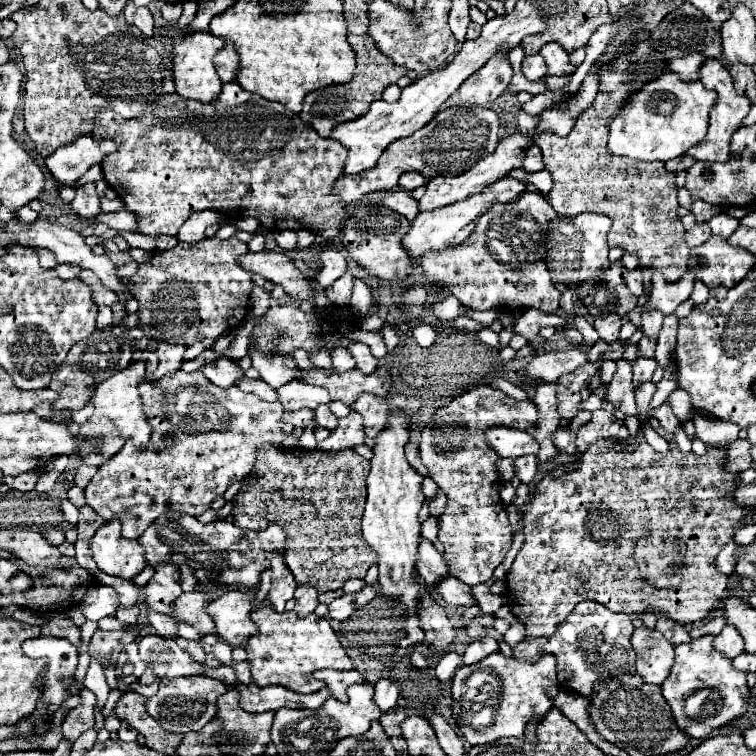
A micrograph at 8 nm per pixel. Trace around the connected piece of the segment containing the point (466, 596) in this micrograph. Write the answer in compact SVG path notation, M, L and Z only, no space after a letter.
M449 576L443 578L443 582L439 582L439 586L435 588L435 592L451 606L471 606L475 602L471 588L467 588L463 582L459 582L457 578Z

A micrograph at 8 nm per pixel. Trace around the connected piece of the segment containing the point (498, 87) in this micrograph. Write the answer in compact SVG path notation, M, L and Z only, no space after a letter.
M497 54L471 78L467 78L467 82L463 82L463 86L451 98L447 98L443 110L451 106L483 106L487 102L493 102L507 90L511 76L513 70L509 64L509 56Z

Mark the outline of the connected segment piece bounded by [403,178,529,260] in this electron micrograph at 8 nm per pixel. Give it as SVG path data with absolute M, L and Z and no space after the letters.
M501 178L499 182L491 184L483 192L471 194L461 202L455 202L451 206L443 206L443 208L431 210L431 212L419 212L419 216L411 222L409 232L403 236L403 248L411 254L413 260L417 260L429 250L449 250L453 246L459 246L473 232L477 218L483 216L493 204L511 202L519 194L523 194L527 188L529 188L527 182L521 182L521 180L515 180L515 178Z

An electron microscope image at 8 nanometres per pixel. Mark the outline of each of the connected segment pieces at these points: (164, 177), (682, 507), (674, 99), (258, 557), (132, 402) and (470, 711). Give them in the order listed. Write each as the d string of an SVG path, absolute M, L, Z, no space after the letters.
M237 82L223 84L221 94L209 104L167 94L139 114L139 118L125 120L113 110L101 110L91 134L95 134L95 138L115 140L115 154L103 158L101 164L103 178L125 202L125 208L137 214L141 234L177 236L183 222L193 212L203 210L215 210L231 218L253 216L267 230L287 226L287 230L295 232L309 230L325 240L333 240L341 232L345 206L331 194L331 186L343 174L347 150L331 138L321 138L311 126L303 124L295 112L241 90Z
M643 428L637 432L636 438L640 440L638 450L633 454L627 452L618 452L611 450L619 441L613 439L600 440L589 447L589 450L583 454L583 460L577 470L573 472L563 472L563 468L557 468L553 472L547 472L545 478L537 484L535 496L531 502L525 506L523 514L523 530L525 530L525 542L507 574L507 604L511 612L519 618L519 622L525 624L525 636L527 638L537 638L537 636L553 636L555 628L565 622L565 618L575 610L575 606L583 600L593 600L603 606L607 606L611 612L625 612L625 614L643 614L643 612L653 612L653 614L663 614L665 618L679 622L679 624L691 624L695 620L703 620L709 614L713 614L719 608L719 602L727 594L727 580L729 576L723 576L715 568L715 558L723 550L723 546L733 540L735 530L741 528L741 518L749 512L755 510L745 510L735 504L731 498L735 486L737 486L737 474L727 472L721 464L725 458L725 448L711 448L703 456L695 456L693 452L683 454L679 450L669 452L662 456L645 442Z
M665 72L663 76L647 82L643 90L633 94L611 122L607 150L617 156L633 160L659 160L667 162L685 154L691 146L699 144L707 134L709 110L715 104L715 92L707 90L701 82L681 82L677 74Z
M163 514L159 516L139 538L139 544L145 548L145 560L147 564L155 566L161 562L173 562L177 566L189 566L195 572L195 578L199 582L199 586L233 586L237 590L249 590L249 588L257 588L261 582L261 572L269 568L269 562L265 560L267 552L279 552L285 546L285 532L281 530L281 526L271 524L267 530L263 532L251 532L251 536L245 536L245 532L241 528L237 528L231 522L213 522L213 524L201 524L197 522L193 516L177 516L173 518L173 514Z
M131 362L131 366L127 366L125 370L115 372L111 378L107 378L95 386L95 392L91 396L93 414L79 428L79 434L77 434L79 448L75 450L75 454L79 454L81 458L97 454L103 460L107 460L113 454L117 454L129 438L137 442L137 448L147 446L149 436L151 436L151 426L143 414L141 398L137 392L137 386L141 384L143 376L145 376L145 364L143 362Z
M495 652L483 662L457 668L451 686L451 710L457 718L457 722L453 722L457 732L461 732L471 746L489 744L507 736L523 738L527 724L543 718L553 708L553 700L559 692L555 666L557 662L551 654L545 654L535 664L529 664Z

